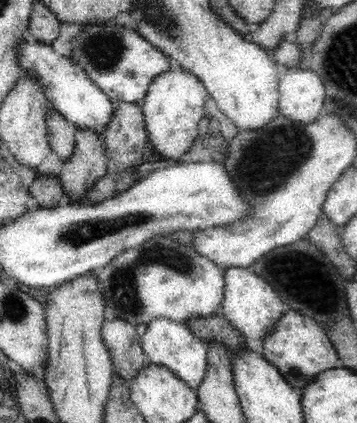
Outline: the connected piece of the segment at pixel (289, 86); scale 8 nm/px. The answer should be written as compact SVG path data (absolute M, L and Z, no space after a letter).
M300 67L288 69L287 73L279 78L278 88L279 104L278 111L285 118L311 124L322 113L323 98L325 96L325 83L315 72Z

